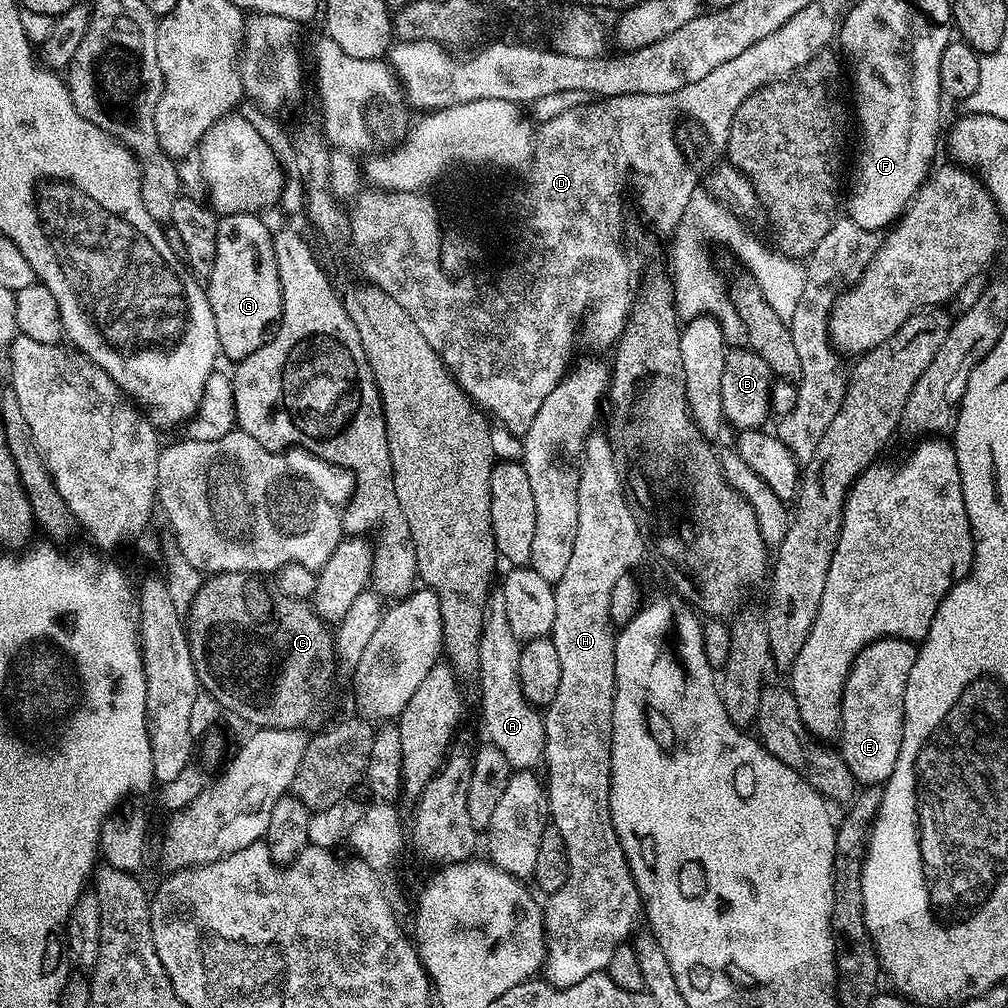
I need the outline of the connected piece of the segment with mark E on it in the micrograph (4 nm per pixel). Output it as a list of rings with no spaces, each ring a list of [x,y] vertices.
[[[884,636],[873,644],[867,644],[854,658],[850,674],[846,678],[842,698],[842,718],[838,733],[838,751],[843,756],[850,774],[860,786],[880,786],[894,774],[898,762],[898,750],[902,750],[904,733],[904,695],[910,670],[914,670],[917,645],[897,636]]]

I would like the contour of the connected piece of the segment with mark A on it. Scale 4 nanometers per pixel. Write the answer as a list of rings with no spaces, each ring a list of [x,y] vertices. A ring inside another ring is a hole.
[[[496,594],[488,601],[482,626],[482,638],[478,650],[478,662],[480,671],[480,716],[484,719],[484,732],[487,743],[498,746],[502,754],[506,756],[506,762],[513,770],[536,770],[544,764],[544,718],[543,715],[522,694],[522,686],[518,678],[518,658],[522,642],[510,630],[510,621],[506,619],[506,606],[503,595]]]

